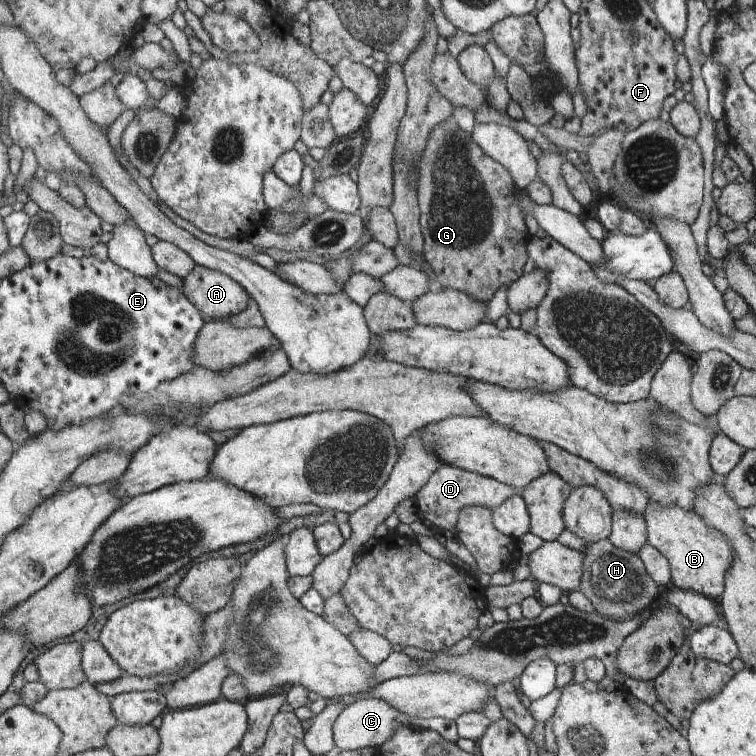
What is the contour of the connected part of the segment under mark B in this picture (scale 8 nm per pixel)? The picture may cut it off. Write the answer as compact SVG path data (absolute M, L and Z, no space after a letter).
M652 500L643 516L647 526L647 542L671 561L671 581L679 589L694 591L718 602L725 592L725 576L736 555L736 549L725 533L707 525L698 513L678 504L665 506Z

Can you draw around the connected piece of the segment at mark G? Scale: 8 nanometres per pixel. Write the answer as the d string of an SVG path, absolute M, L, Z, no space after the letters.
M449 117L430 129L427 146L420 160L417 197L420 201L421 209L421 232L424 234L425 241L422 254L424 260L434 268L439 289L454 289L468 292L472 297L476 297L477 300L488 302L496 296L496 292L498 292L502 286L509 286L509 284L512 284L516 279L520 279L524 274L525 264L529 262L530 240L534 238L534 235L530 234L530 224L526 224L526 208L522 208L522 200L518 200L520 189L518 188L518 184L514 184L510 174L502 164L498 164L490 156L486 155L477 145L477 141L473 139L471 133L460 128L454 118Z

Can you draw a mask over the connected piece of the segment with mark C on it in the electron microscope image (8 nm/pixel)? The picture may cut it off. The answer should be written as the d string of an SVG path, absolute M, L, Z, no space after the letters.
M378 698L360 699L353 704L346 705L346 708L336 718L332 726L334 744L336 751L360 750L366 746L373 746L377 750L394 738L397 734L397 727L402 723L396 724L398 710L386 700Z

